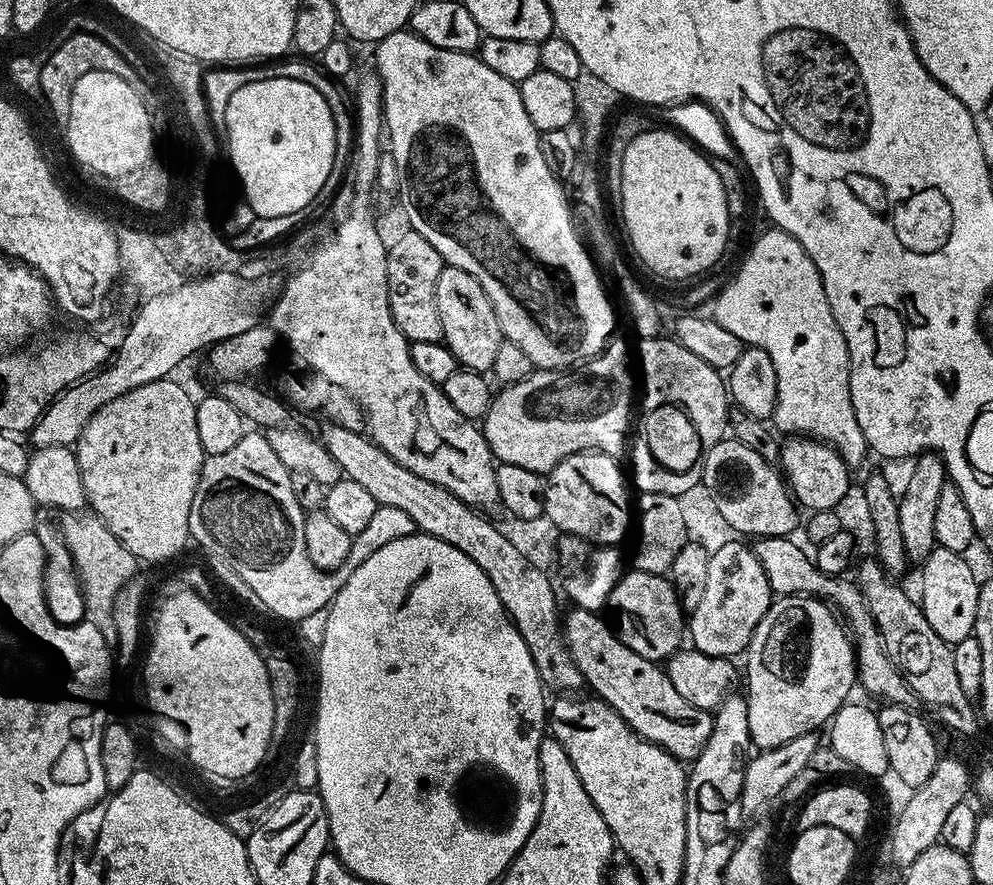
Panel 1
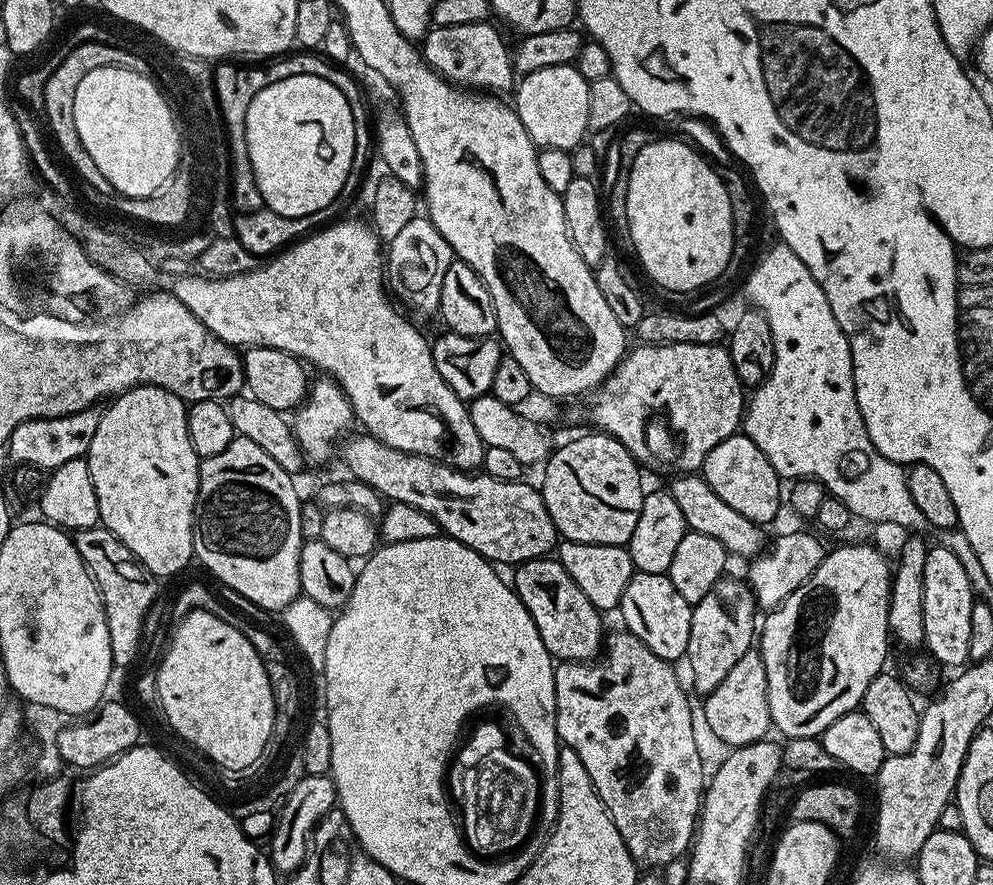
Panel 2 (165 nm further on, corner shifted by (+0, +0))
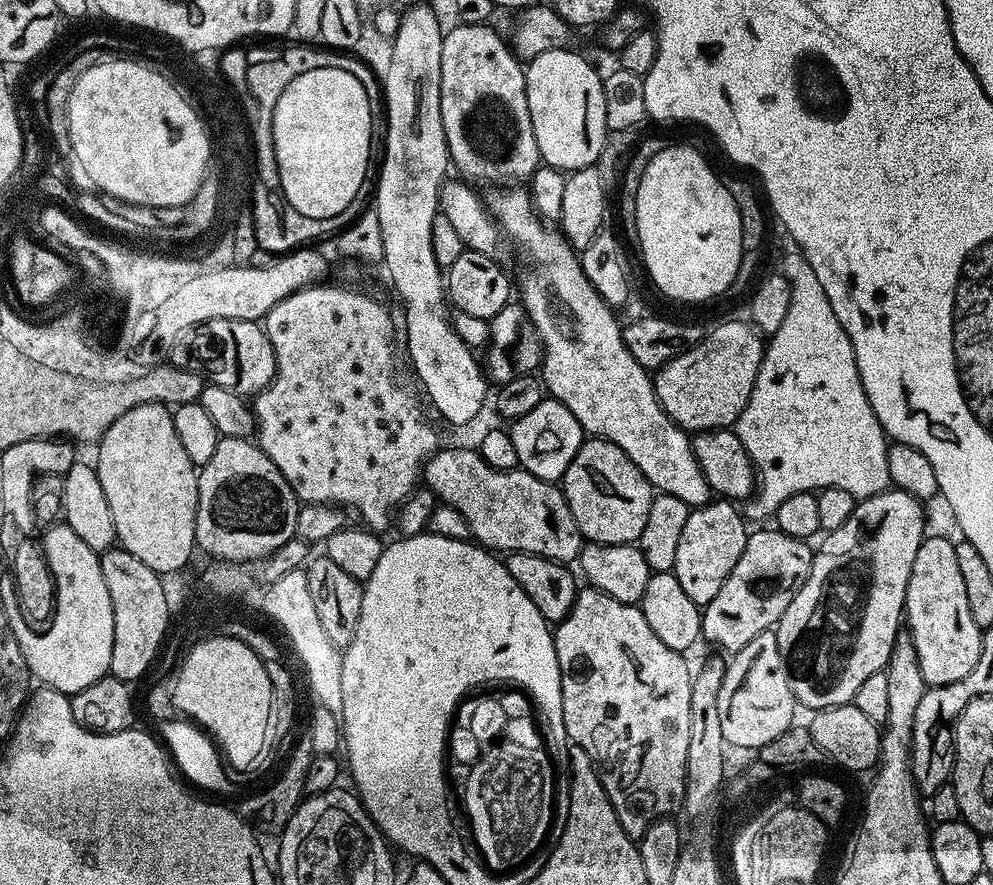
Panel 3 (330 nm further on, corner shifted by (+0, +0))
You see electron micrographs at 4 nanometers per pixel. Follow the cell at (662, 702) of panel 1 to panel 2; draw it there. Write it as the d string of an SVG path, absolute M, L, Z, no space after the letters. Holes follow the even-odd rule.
M537 558L525 560L515 569L515 572L516 593L520 595L520 601L527 606L528 613L534 618L534 626L538 626L538 634L549 654L560 662L595 661L599 657L596 655L599 652L601 655L606 644L606 631L604 632L604 624L600 621L602 613L600 609L593 606L590 598L586 598L586 594L582 594L582 590L578 590L578 582L574 582L570 574L566 574L566 566L562 566L556 558Z

